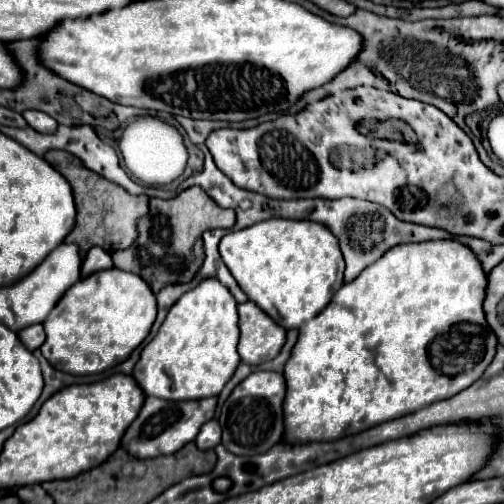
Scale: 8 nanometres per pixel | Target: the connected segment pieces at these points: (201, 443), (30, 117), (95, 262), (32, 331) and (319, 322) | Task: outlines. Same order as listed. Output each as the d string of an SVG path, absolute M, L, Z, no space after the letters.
M212 419L212 421L208 421L208 423L202 425L202 429L200 429L200 433L198 433L198 437L196 437L194 443L196 443L196 447L200 451L214 449L220 443L220 433L222 433L222 429L220 429L218 421Z
M24 111L22 117L28 121L28 125L32 129L36 129L40 133L54 133L58 127L58 123L52 117L48 117L46 113L40 113L40 111Z
M92 247L92 251L88 251L88 255L82 263L82 277L88 277L88 275L104 271L104 269L112 269L112 267L114 267L114 263L112 263L110 253L106 253L100 247Z
M30 325L28 329L18 331L18 337L20 337L20 341L22 341L30 351L34 351L34 349L38 349L38 347L44 343L46 333L44 333L44 327L42 327L42 325Z
M424 241L424 245L398 245L392 249L392 253L384 253L376 265L370 265L356 277L356 281L342 285L342 289L332 297L332 303L320 311L312 321L304 323L298 333L298 341L292 349L290 359L284 365L284 379L286 379L286 397L284 397L284 437L288 445L306 445L312 441L338 441L348 435L356 435L364 429L370 429L374 425L392 421L402 417L404 413L416 413L436 401L454 397L456 393L468 389L472 383L476 383L486 367L492 363L492 357L496 353L496 335L492 329L488 329L486 319L482 317L482 301L484 301L484 289L486 289L486 273L480 267L480 261L476 261L476 255L470 249L464 249L464 245L456 241Z

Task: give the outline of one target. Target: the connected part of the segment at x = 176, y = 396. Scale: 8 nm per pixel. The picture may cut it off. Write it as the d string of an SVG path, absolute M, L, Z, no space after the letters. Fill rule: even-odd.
M204 279L198 287L180 297L180 301L176 301L176 305L168 311L158 335L142 349L140 361L134 365L132 377L148 397L160 397L166 401L198 401L206 397L216 397L220 395L222 387L230 381L236 367L240 365L236 345L238 345L236 301L232 301L232 295L224 289L224 285L218 279Z

